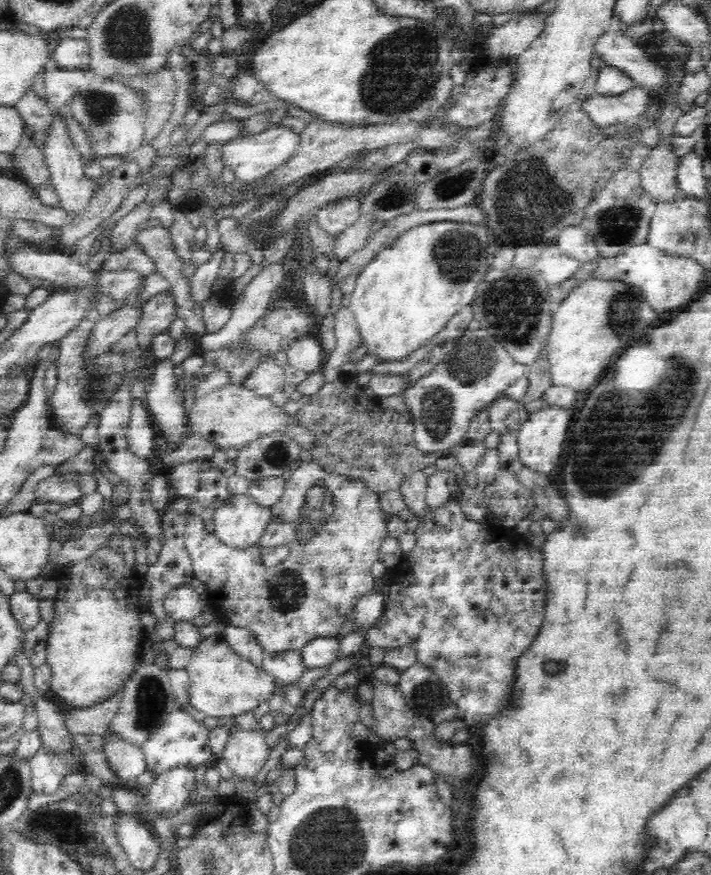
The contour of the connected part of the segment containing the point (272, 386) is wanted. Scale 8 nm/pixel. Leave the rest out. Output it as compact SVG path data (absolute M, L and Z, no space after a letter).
M270 358L270 360L266 360L264 364L258 366L258 368L246 378L246 382L243 382L242 385L251 390L255 390L260 396L270 397L272 394L276 394L276 392L281 391L284 386L286 386L284 370L276 364L274 358Z

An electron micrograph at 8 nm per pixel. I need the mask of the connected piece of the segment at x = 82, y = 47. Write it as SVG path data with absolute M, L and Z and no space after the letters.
M85 38L60 39L54 48L55 67L62 70L86 69L89 63L89 46Z

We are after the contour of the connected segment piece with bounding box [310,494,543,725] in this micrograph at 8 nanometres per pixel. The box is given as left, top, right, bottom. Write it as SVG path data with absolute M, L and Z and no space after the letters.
M453 494L449 496L449 499L446 499L445 501L439 502L438 504L430 504L428 501L426 501L426 504L424 504L424 508L422 508L422 512L420 512L420 522L418 521L418 524L412 528L412 532L414 534L414 548L412 550L408 550L407 553L403 554L403 560L400 564L400 566L395 570L395 575L392 577L390 581L387 583L383 584L385 587L384 593L383 593L383 611L378 615L378 618L376 618L375 622L372 623L368 628L365 628L362 630L362 644L360 648L357 651L351 652L350 654L347 654L344 658L341 656L338 656L336 658L333 658L327 665L326 665L326 670L324 670L324 674L318 678L318 680L314 680L314 686L310 689L310 695L314 698L318 698L319 694L322 693L323 691L326 691L326 688L328 689L328 686L330 687L334 680L338 678L338 676L343 676L346 674L346 672L352 672L353 670L358 669L358 665L361 663L362 660L365 660L368 652L370 650L374 650L374 648L382 648L382 650L388 650L389 648L392 647L399 647L399 646L409 646L411 650L413 650L413 653L415 654L415 660L418 661L420 664L423 664L424 666L427 666L434 675L438 676L438 680L446 686L448 690L448 701L449 703L452 703L456 705L456 708L458 709L458 722L463 723L464 725L469 725L473 724L474 720L480 720L480 714L486 714L488 710L496 710L500 704L502 704L502 700L508 696L508 691L510 688L510 682L512 682L512 670L513 668L513 660L516 658L522 650L528 646L528 643L534 638L534 635L536 634L536 631L538 630L538 627L540 626L541 620L543 619L543 590L541 589L541 578L539 578L539 569L538 569L538 586L536 586L536 577L532 578L532 574L528 574L530 570L530 566L524 566L522 562L520 562L520 556L524 556L524 554L530 554L530 558L534 556L534 558L539 558L540 554L538 553L538 548L534 547L531 545L531 541L528 539L528 535L520 535L516 532L516 528L514 525L507 525L503 524L502 527L500 528L499 526L492 522L492 528L484 528L484 524L480 524L480 520L474 520L470 518L470 515L466 514L463 510L462 507L460 506L460 501L456 494Z

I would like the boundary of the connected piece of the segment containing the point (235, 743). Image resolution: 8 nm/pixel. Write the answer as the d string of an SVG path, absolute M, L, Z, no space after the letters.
M234 728L222 748L222 758L234 774L242 778L252 778L264 766L269 748L264 731Z

